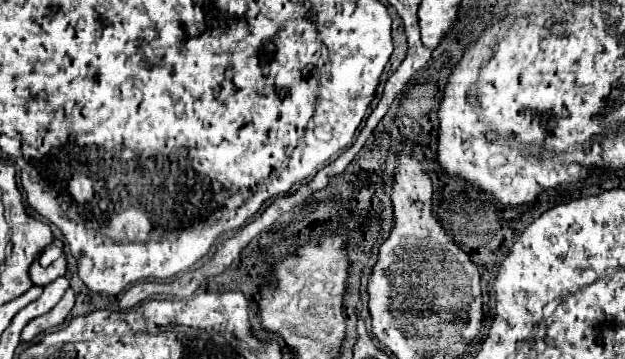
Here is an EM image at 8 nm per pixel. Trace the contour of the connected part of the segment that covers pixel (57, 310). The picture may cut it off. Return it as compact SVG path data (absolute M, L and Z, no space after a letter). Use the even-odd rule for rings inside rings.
M69 287L69 289L65 291L65 295L61 297L61 301L59 301L49 313L39 315L39 317L31 319L31 321L25 325L25 329L23 329L23 333L21 333L21 341L35 341L39 333L61 325L61 323L67 319L69 311L73 309L73 303L75 303L75 295L73 295L73 289Z

